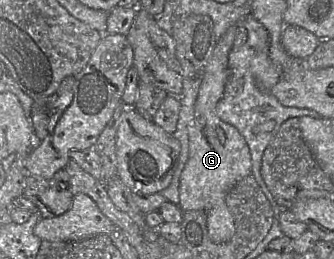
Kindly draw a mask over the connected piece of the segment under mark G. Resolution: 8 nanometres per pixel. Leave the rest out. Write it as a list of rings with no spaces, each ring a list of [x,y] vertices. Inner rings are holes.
[[[237,25],[226,30],[216,43],[213,55],[201,74],[194,120],[189,129],[189,158],[181,173],[179,185],[180,208],[183,212],[205,211],[208,234],[215,243],[224,243],[233,237],[235,225],[225,197],[236,183],[251,174],[251,153],[245,138],[237,128],[216,115],[216,106],[228,80],[228,56],[236,35]]]

